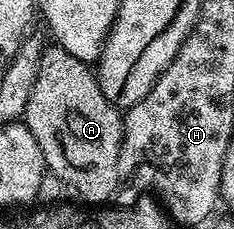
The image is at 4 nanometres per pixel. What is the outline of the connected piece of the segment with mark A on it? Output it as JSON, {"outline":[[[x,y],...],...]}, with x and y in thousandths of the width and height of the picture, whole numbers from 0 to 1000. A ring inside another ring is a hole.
{"outline":[[[265,205],[218,210],[175,258],[98,524],[154,603],[218,760],[385,886],[453,878],[513,795],[504,712],[526,498],[427,406],[415,332],[380,279]]]}

